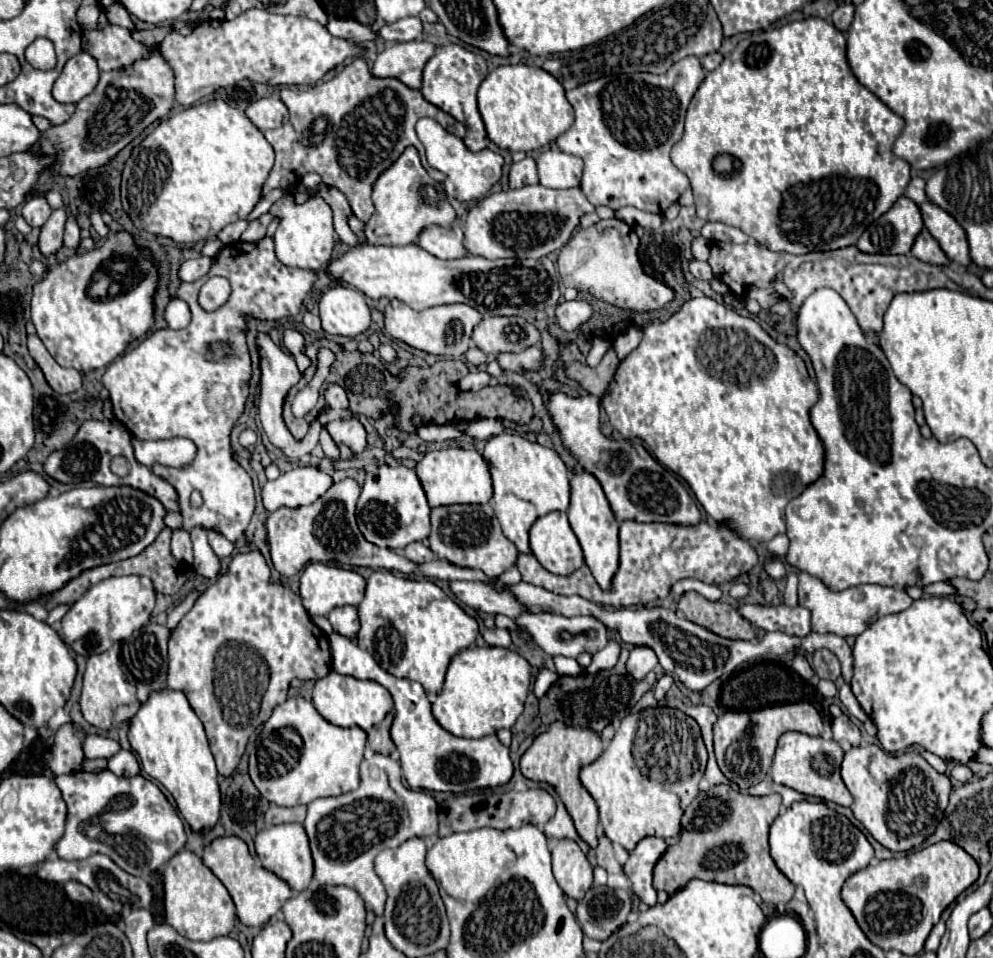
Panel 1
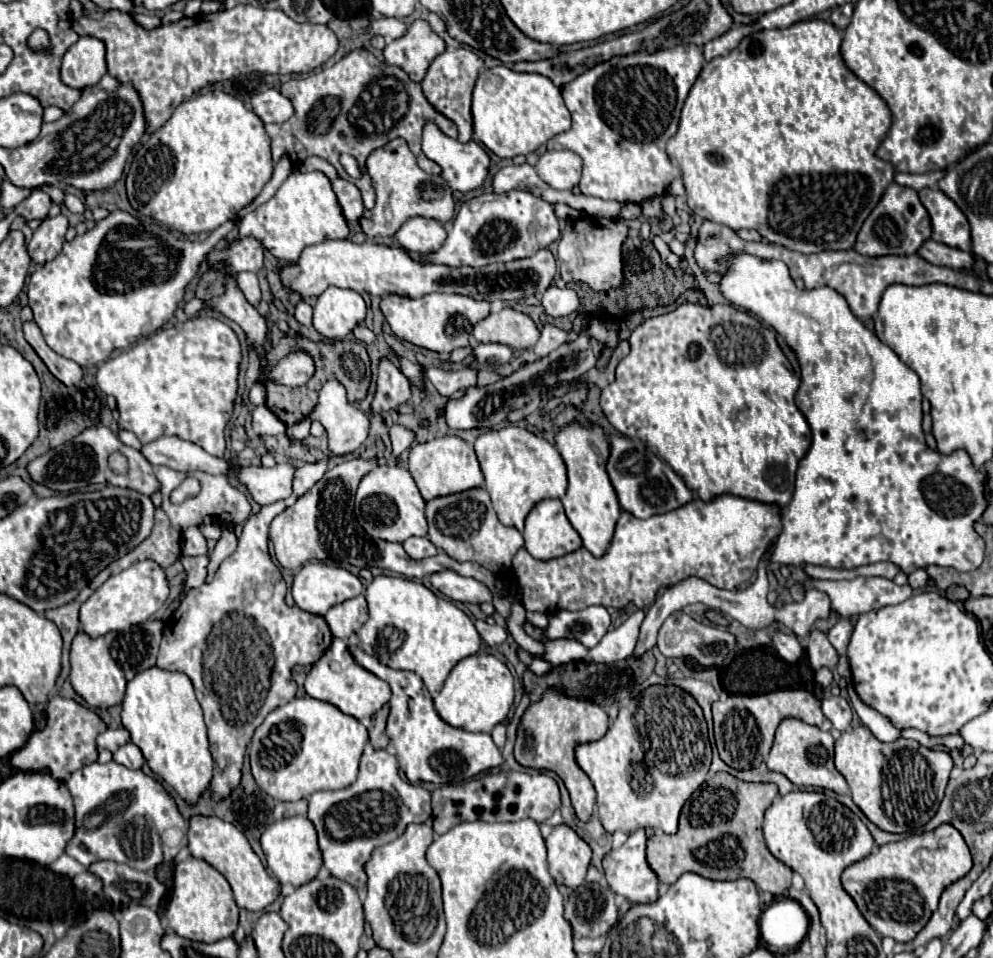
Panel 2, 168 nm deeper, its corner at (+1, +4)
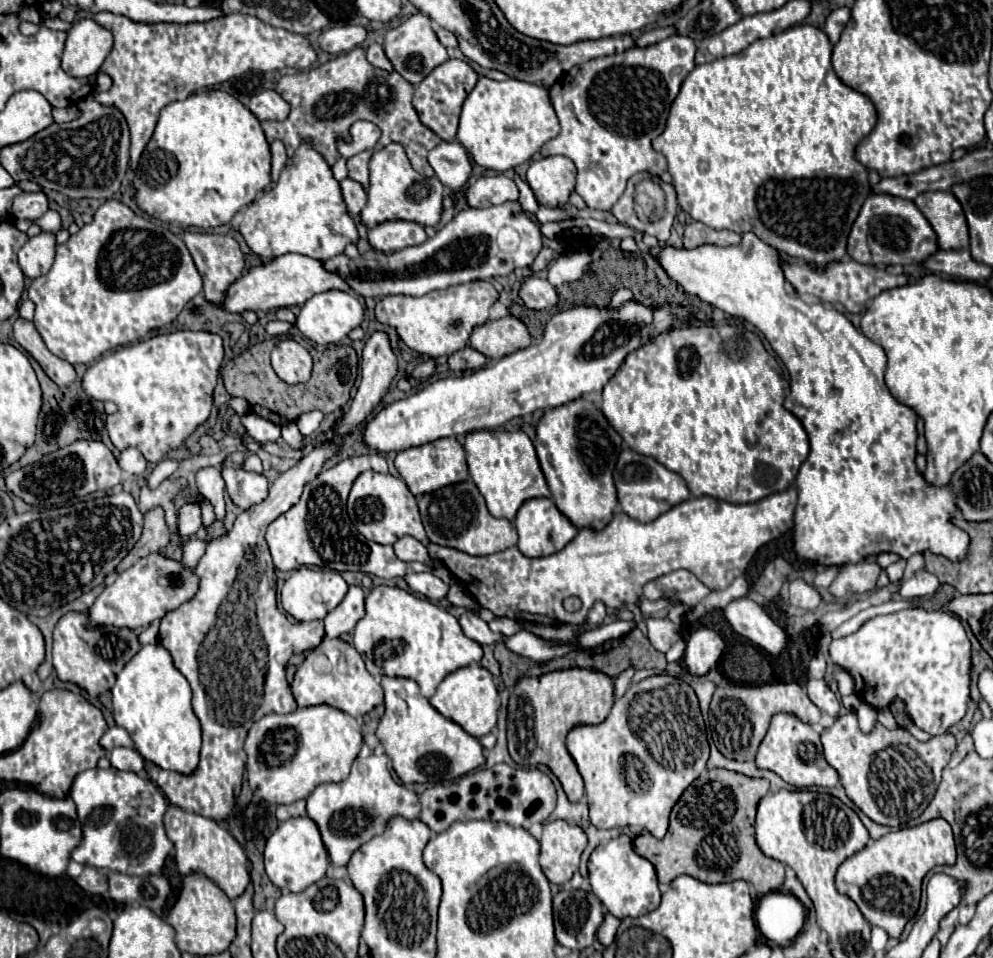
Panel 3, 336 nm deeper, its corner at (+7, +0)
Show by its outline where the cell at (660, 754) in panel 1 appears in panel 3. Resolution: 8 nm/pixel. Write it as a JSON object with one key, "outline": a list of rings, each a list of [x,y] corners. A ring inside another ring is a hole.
{"outline":[[[670,675],[632,683],[602,723],[574,727],[566,747],[584,779],[592,825],[598,829],[638,825],[656,839],[668,831],[672,805],[706,769],[710,755],[696,693],[686,681]]]}

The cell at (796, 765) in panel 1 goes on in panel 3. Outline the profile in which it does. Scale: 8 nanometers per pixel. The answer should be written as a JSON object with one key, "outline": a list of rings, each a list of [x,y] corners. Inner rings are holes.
{"outline":[[[776,713],[770,721],[768,733],[762,739],[758,753],[756,753],[756,765],[760,769],[770,769],[776,775],[780,775],[786,783],[792,787],[834,787],[838,783],[838,773],[834,767],[830,767],[822,755],[822,743],[820,735],[804,721],[800,721],[792,713]]]}

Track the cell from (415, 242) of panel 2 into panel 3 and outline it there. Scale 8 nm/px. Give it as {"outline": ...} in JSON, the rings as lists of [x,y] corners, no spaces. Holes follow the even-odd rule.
{"outline":[[[386,221],[368,229],[368,241],[376,251],[392,253],[426,241],[424,227],[410,221]]]}

